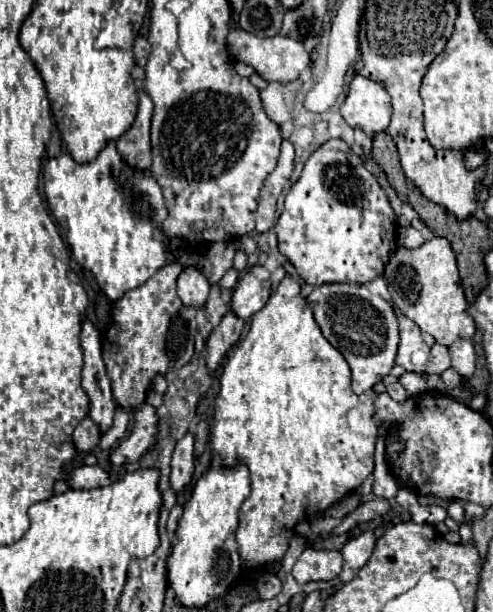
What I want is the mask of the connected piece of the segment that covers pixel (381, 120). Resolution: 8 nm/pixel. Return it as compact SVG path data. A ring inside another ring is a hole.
M354 75L340 113L350 127L362 129L368 137L386 131L392 115L390 95L382 83Z

